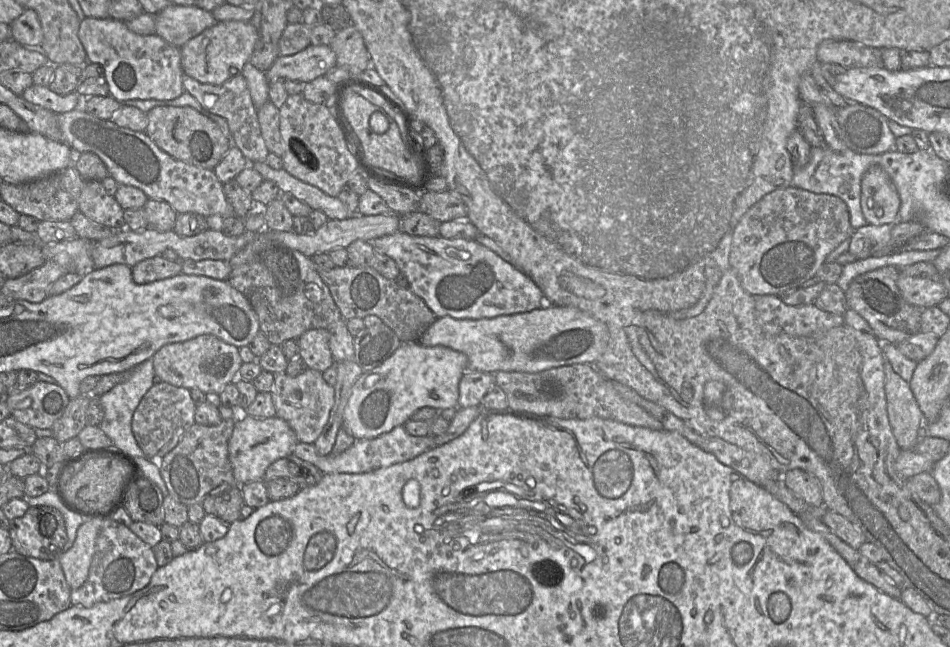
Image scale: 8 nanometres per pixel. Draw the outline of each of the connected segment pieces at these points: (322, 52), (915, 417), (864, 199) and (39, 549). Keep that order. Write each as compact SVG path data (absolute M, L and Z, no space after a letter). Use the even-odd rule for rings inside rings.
M309 45L293 55L279 55L265 72L269 82L279 79L307 83L336 66L336 56L329 45Z
M884 357L885 397L889 423L901 450L912 450L920 439L924 427L924 416L913 395L910 385L902 379Z
M872 166L861 181L861 209L868 224L894 224L898 220L900 197L889 175Z
M29 507L23 516L9 521L12 551L41 560L59 559L67 542L65 520L59 510Z

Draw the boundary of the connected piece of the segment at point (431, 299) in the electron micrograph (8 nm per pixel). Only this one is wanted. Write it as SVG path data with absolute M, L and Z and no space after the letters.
M396 232L367 241L372 243L375 252L386 254L397 263L400 274L408 281L408 287L424 300L436 318L445 316L465 320L493 318L529 312L547 304L541 289L529 276L475 240L447 239L440 236L413 236Z

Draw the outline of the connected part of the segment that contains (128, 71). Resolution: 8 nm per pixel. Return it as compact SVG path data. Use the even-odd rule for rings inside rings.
M85 17L80 22L78 37L87 61L103 68L109 95L120 103L129 100L173 100L185 91L180 47L160 36L136 34L121 20Z

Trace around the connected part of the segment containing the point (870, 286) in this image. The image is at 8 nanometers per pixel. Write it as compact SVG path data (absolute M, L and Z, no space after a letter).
M884 266L857 276L845 291L847 307L856 311L872 328L882 343L899 344L918 333L923 308L907 303L897 286L900 268Z

